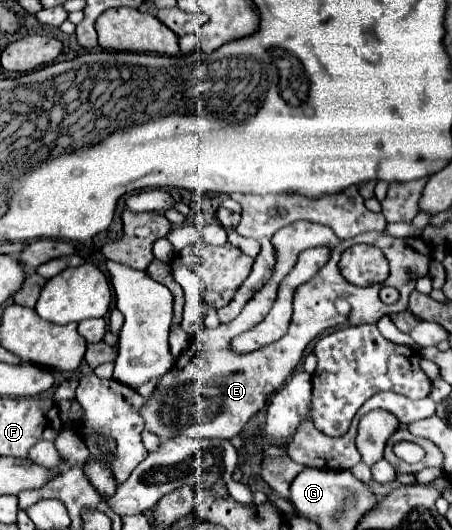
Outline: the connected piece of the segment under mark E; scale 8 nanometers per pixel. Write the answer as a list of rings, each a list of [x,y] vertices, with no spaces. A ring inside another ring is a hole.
[[[295,221],[283,227],[281,231],[275,233],[273,245],[277,251],[277,265],[269,283],[265,283],[265,287],[253,295],[253,299],[243,307],[237,319],[233,319],[227,325],[223,323],[217,329],[201,331],[193,339],[191,347],[177,359],[177,365],[161,377],[157,389],[141,409],[147,431],[153,431],[161,439],[175,437],[175,435],[187,435],[193,439],[203,439],[203,437],[233,439],[235,435],[239,435],[243,425],[261,407],[265,407],[267,399],[287,381],[287,377],[301,361],[301,355],[313,337],[337,325],[377,323],[383,315],[405,311],[409,303],[409,295],[415,289],[415,279],[427,275],[427,265],[433,257],[431,247],[425,245],[419,237],[411,237],[409,241],[409,239],[397,239],[385,235],[385,231],[369,231],[353,239],[341,241],[329,227],[315,225],[309,221]],[[355,243],[369,243],[383,251],[391,267],[391,273],[385,279],[385,283],[371,285],[371,287],[357,287],[343,279],[343,275],[337,269],[337,263],[341,259],[341,253]],[[313,247],[329,247],[331,257],[329,263],[325,263],[325,267],[321,267],[321,271],[317,271],[317,275],[311,281],[297,287],[293,295],[293,317],[291,317],[289,333],[283,339],[259,351],[247,355],[235,355],[227,347],[229,339],[263,321],[263,317],[271,311],[271,303],[277,297],[281,279],[289,275],[289,271],[295,267],[299,253]],[[383,285],[391,285],[401,293],[401,299],[395,305],[385,305],[379,299],[379,291]],[[341,303],[347,303],[347,315],[343,309],[339,309]]]

